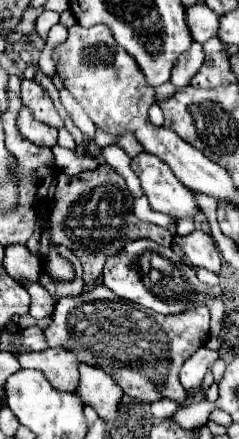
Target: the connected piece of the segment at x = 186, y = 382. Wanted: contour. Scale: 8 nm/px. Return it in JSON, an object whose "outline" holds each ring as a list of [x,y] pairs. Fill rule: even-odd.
{"outline":[[[202,346],[190,360],[186,360],[186,364],[180,370],[180,382],[186,390],[194,390],[202,384],[204,374],[208,370],[208,366],[212,366],[218,360],[218,352],[216,350],[208,350],[206,346]]]}

